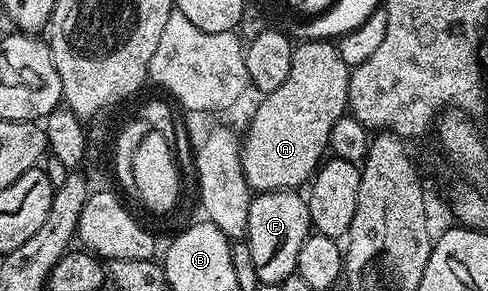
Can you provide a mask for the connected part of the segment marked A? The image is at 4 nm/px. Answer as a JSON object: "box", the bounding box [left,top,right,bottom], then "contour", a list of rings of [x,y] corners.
{"box":[240,39,350,193],"contour":[[[305,39],[293,47],[290,74],[286,74],[286,82],[261,99],[264,101],[257,106],[248,124],[248,133],[242,136],[240,165],[253,193],[296,190],[301,187],[299,184],[307,185],[311,181],[329,151],[334,124],[340,116],[345,115],[348,108],[349,75],[350,70],[346,62],[342,62],[339,47],[331,39]]]}

